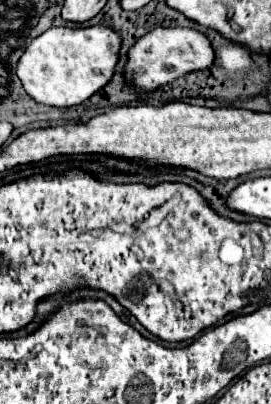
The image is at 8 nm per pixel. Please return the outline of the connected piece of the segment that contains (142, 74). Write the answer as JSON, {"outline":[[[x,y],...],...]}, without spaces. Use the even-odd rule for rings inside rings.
{"outline":[[[156,28],[142,36],[134,48],[128,52],[128,64],[126,64],[126,82],[134,84],[138,90],[154,90],[158,86],[170,84],[176,78],[206,70],[214,64],[214,50],[210,40],[192,28]]]}

